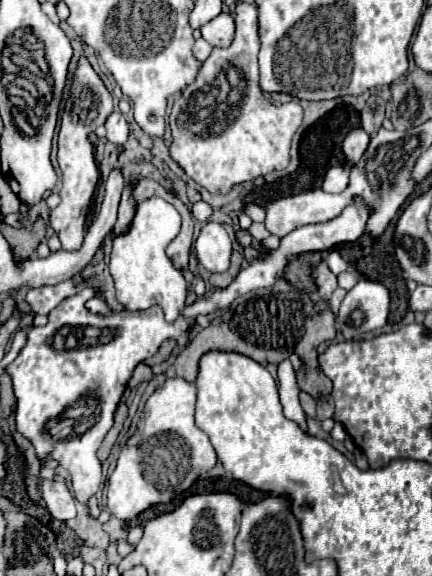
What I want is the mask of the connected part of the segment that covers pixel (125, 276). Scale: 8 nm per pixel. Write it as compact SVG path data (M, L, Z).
M149 198L147 202L137 206L129 232L113 240L109 270L115 280L117 300L127 310L145 310L151 304L159 304L165 312L167 322L173 322L181 316L187 298L187 284L183 274L175 270L175 266L165 254L167 244L179 234L179 230L181 230L179 212L163 198Z

